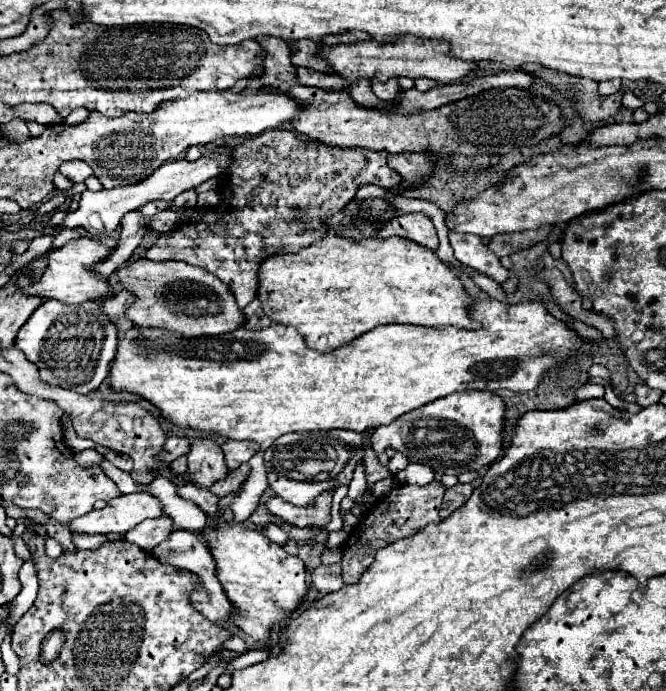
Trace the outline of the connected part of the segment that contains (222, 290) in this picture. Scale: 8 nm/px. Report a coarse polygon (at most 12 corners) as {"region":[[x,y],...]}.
{"region":[[185,261],[117,273],[137,327],[183,337],[243,323],[229,287]]}

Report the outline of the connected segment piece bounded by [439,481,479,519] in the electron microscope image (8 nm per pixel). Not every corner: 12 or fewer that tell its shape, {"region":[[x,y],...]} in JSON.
{"region":[[457,483],[445,491],[441,519],[457,511],[479,483]]}

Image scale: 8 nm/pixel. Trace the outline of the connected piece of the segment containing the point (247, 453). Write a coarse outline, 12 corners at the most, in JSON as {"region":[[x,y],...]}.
{"region":[[227,439],[227,467],[237,469],[259,451],[255,441]]}

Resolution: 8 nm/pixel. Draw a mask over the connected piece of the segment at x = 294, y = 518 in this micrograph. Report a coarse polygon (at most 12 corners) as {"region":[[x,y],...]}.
{"region":[[333,493],[297,507],[277,497],[267,501],[275,517],[295,527],[325,527]]}

